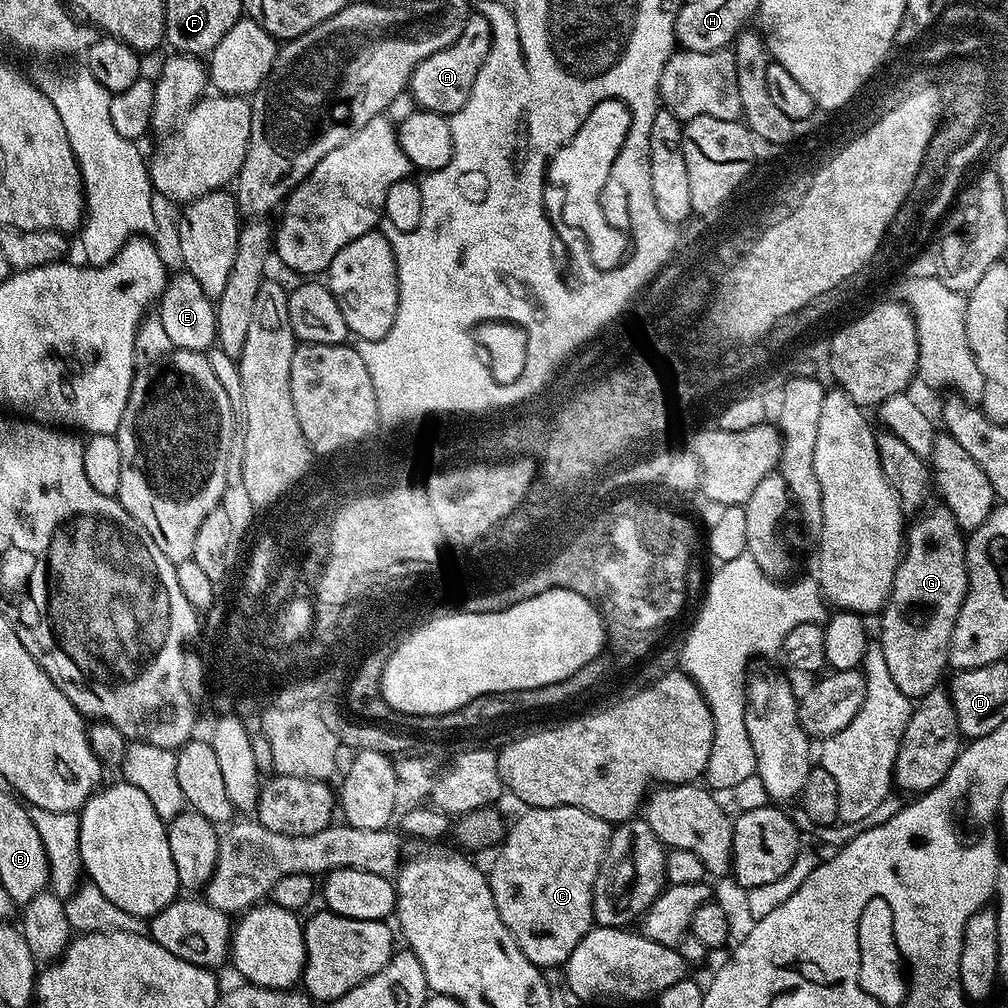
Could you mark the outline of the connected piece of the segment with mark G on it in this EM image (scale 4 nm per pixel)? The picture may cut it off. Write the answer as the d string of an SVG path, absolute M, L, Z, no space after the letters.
M943 506L929 507L923 514L911 521L906 532L906 539L900 557L900 564L893 574L893 586L889 590L888 600L879 613L880 633L878 639L882 646L882 654L886 654L886 667L902 694L909 698L925 696L932 688L941 683L940 675L949 667L948 647L950 634L954 630L954 622L958 618L958 610L962 610L962 602L968 589L968 567L966 566L965 533L961 532L954 514Z

